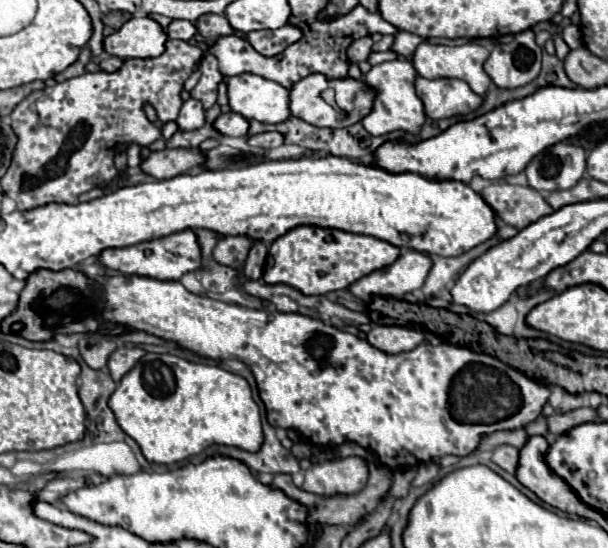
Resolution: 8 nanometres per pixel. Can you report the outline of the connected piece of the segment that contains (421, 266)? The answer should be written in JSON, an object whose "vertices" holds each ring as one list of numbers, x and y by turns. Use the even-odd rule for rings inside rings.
{"vertices":[[410,250,386,266,386,270,374,270,374,274,366,274,366,278,348,286,348,292,362,302,370,302,370,296,402,298,402,294,424,286,430,268,432,260,426,254]]}

